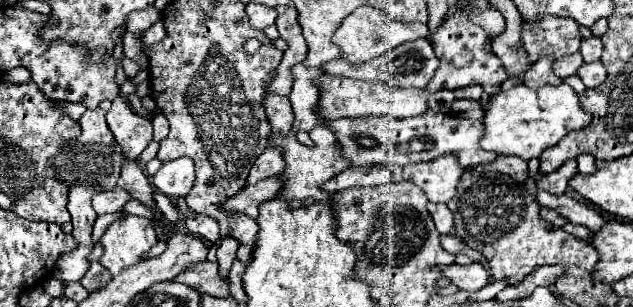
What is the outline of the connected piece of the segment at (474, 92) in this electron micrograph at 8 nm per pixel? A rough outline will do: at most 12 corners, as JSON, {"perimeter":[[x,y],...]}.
{"perimeter":[[479,86],[455,90],[455,98],[479,100],[483,88]]}

